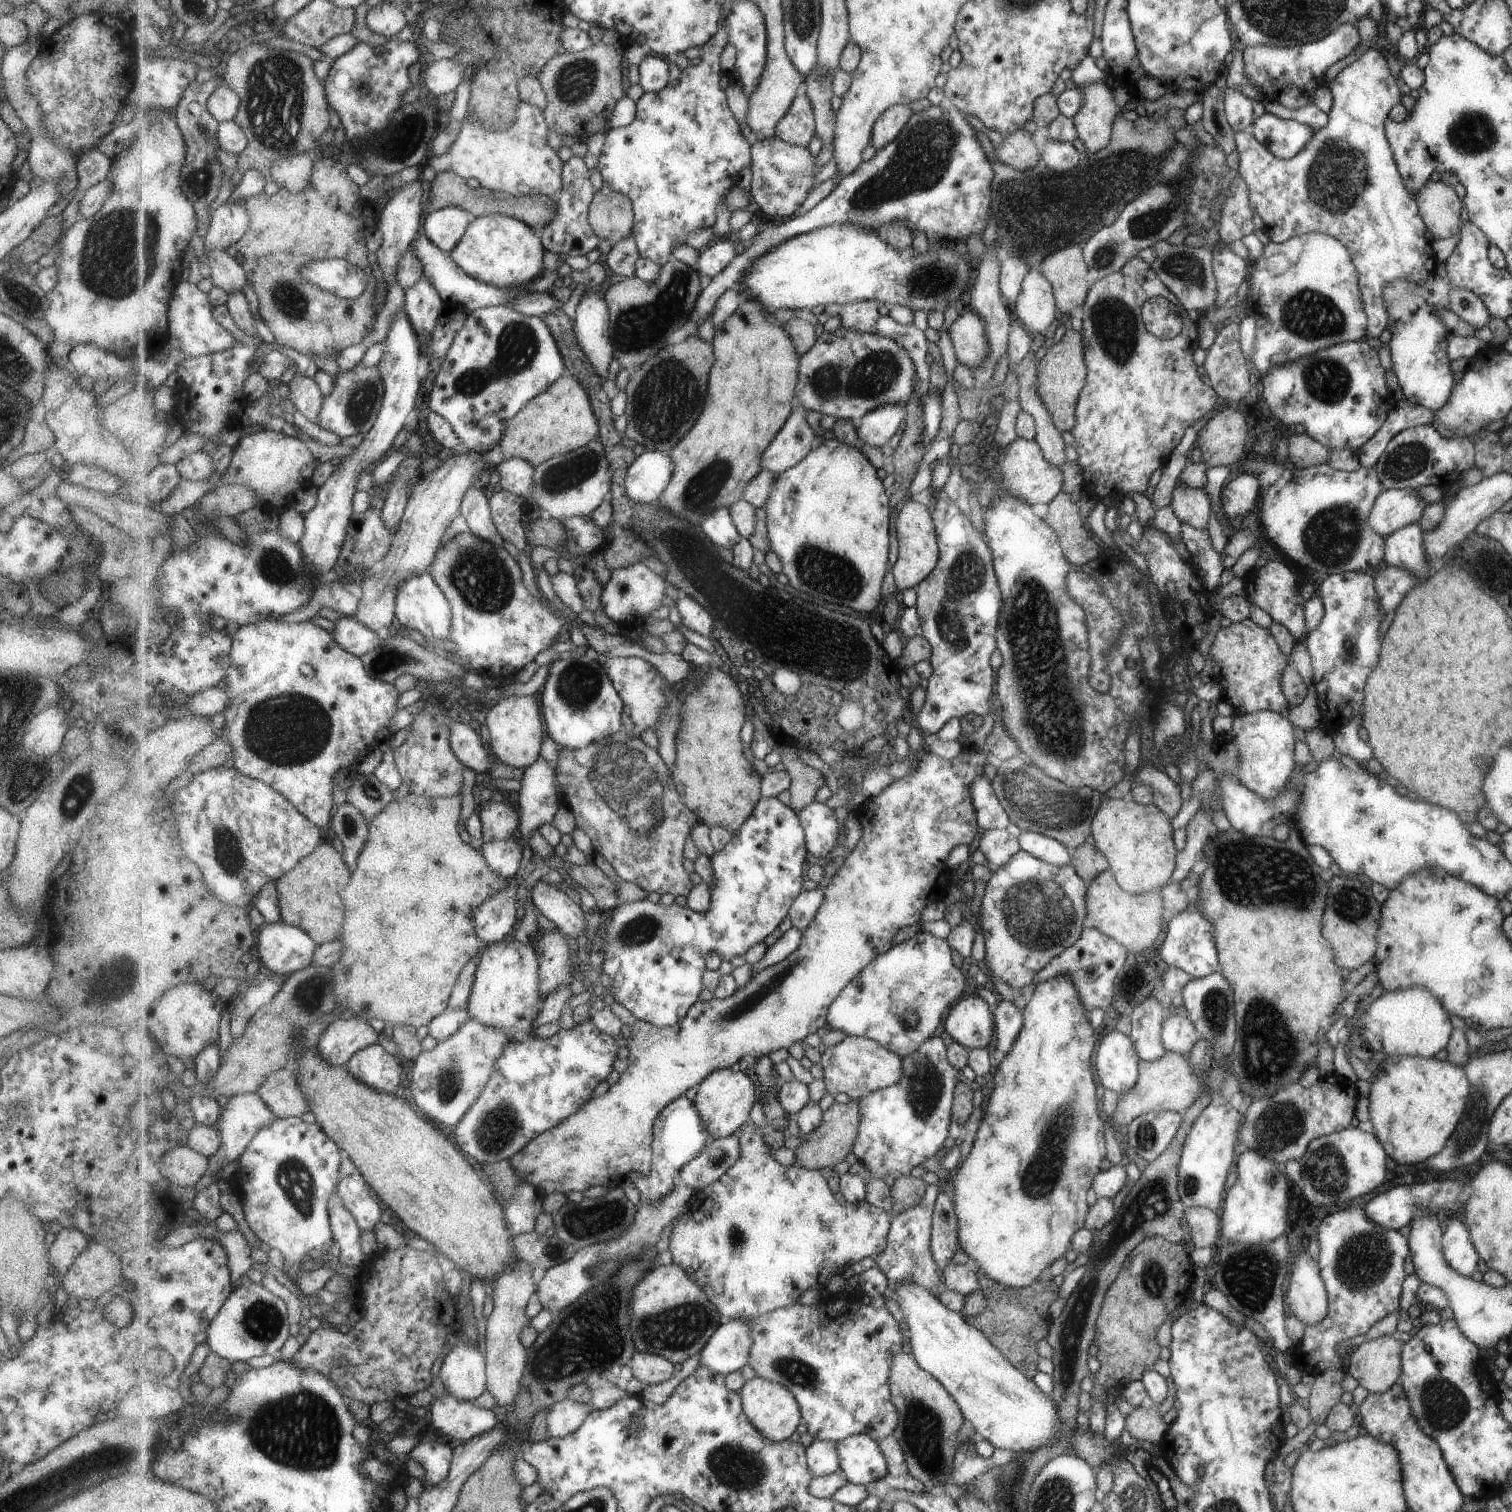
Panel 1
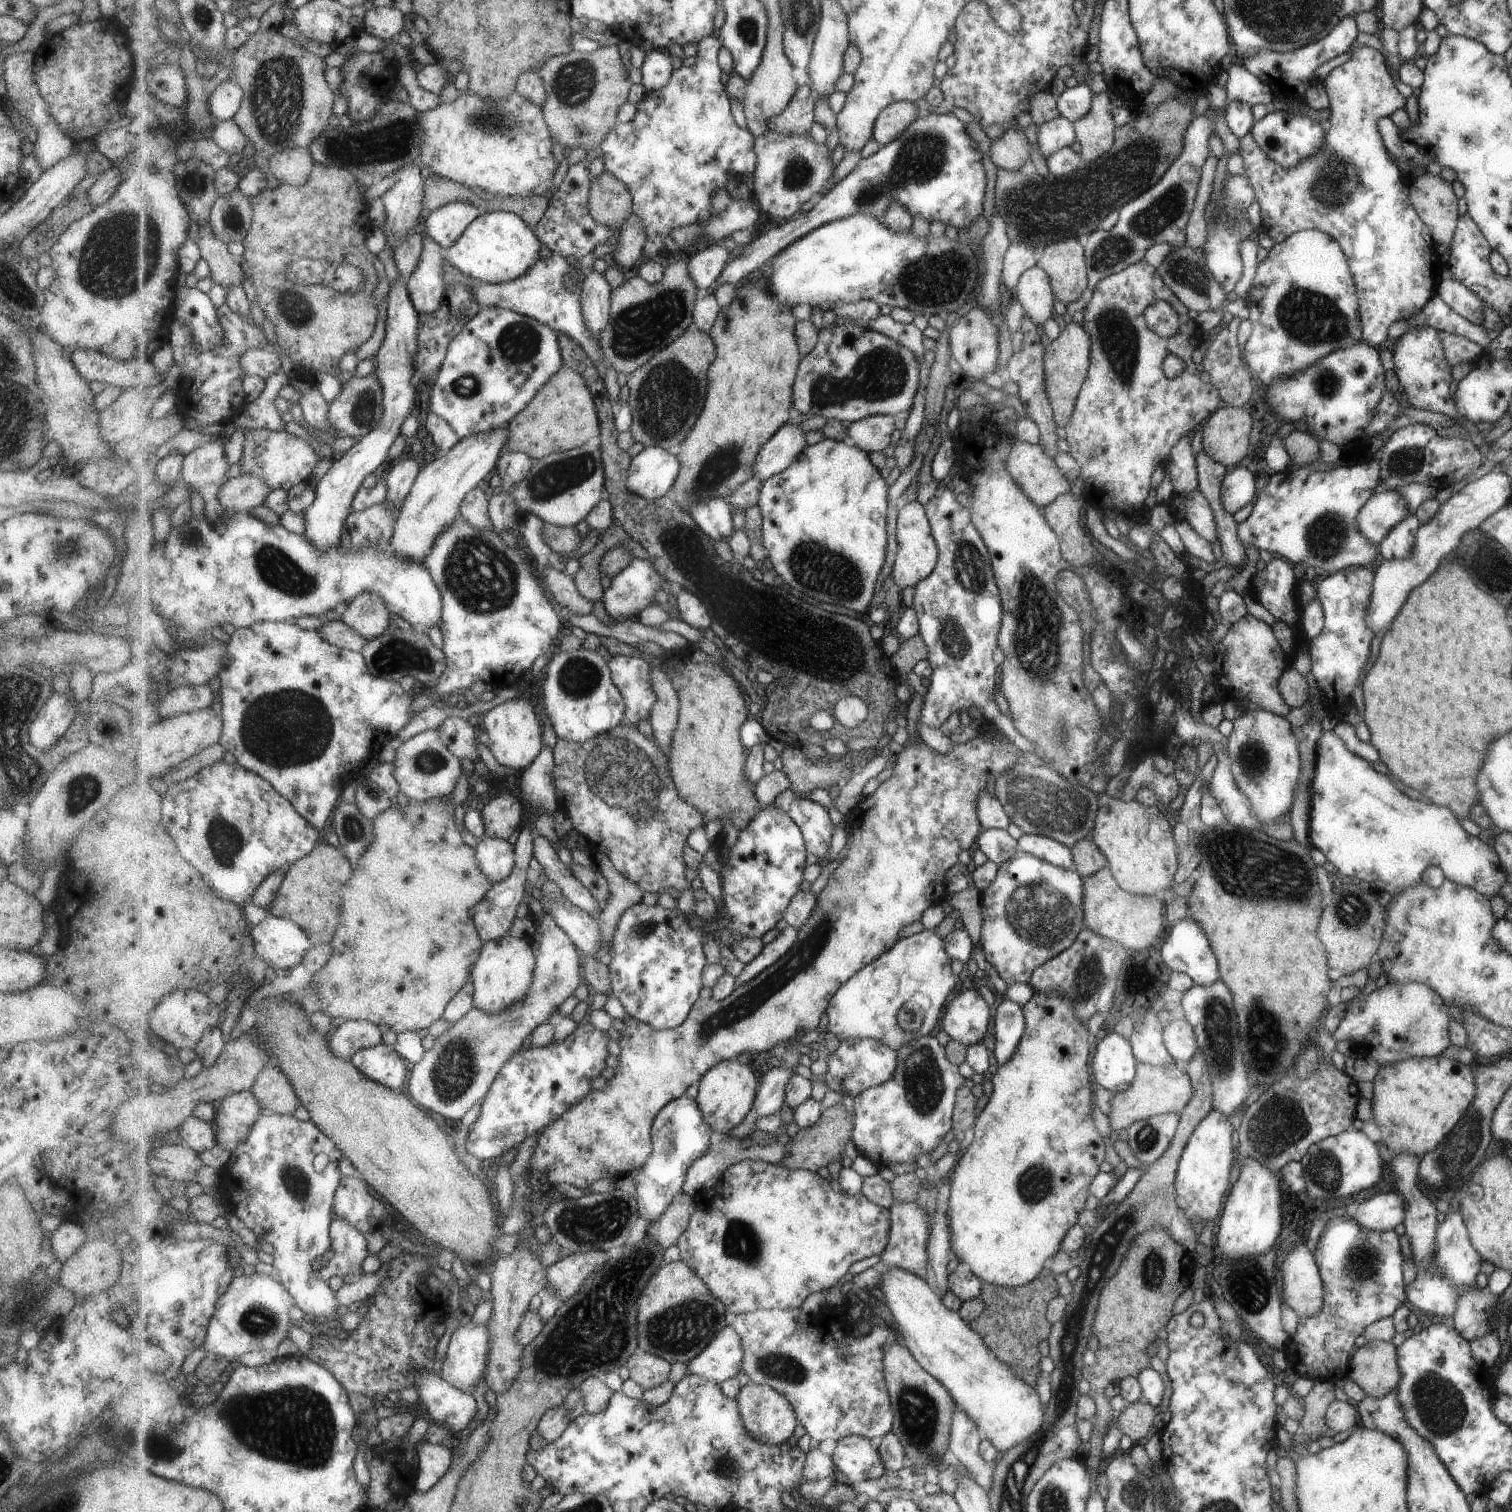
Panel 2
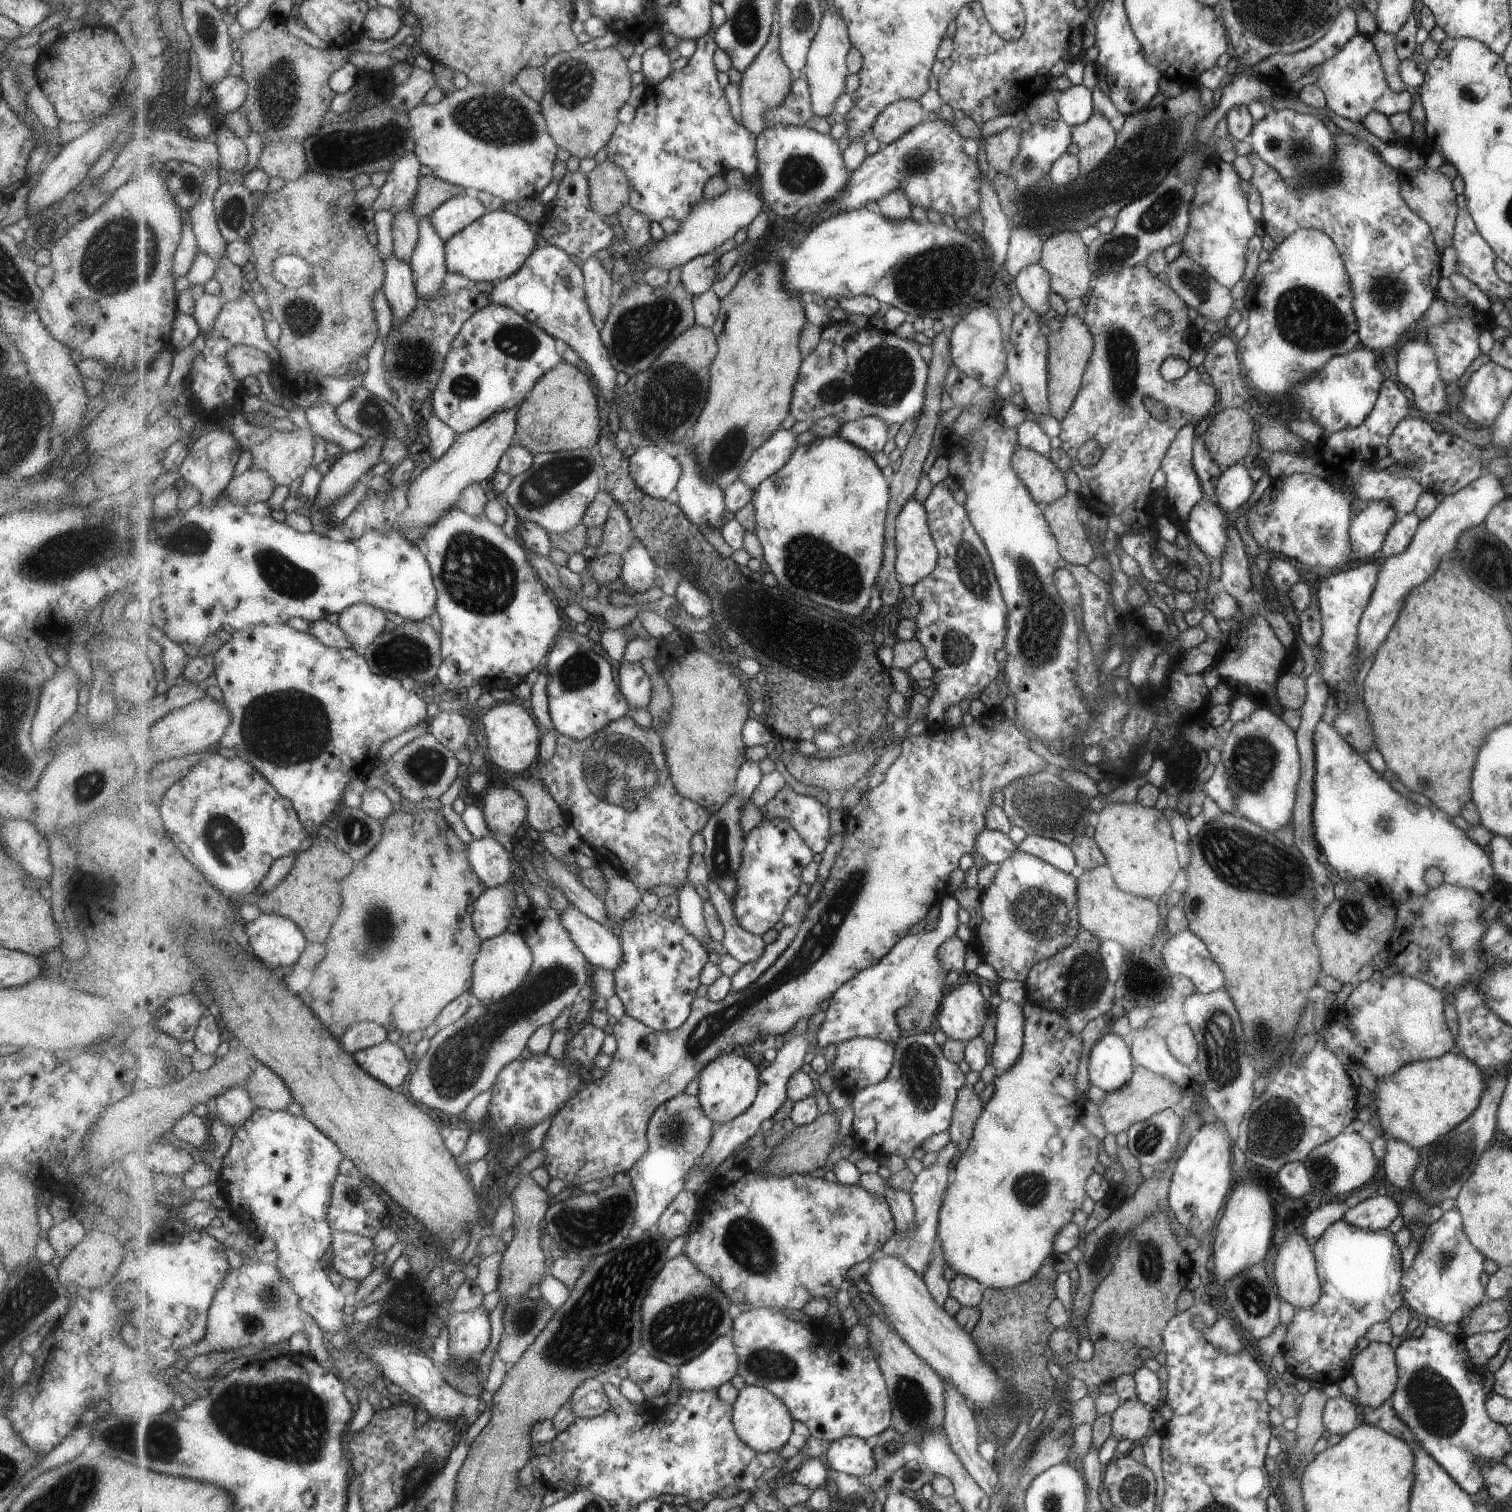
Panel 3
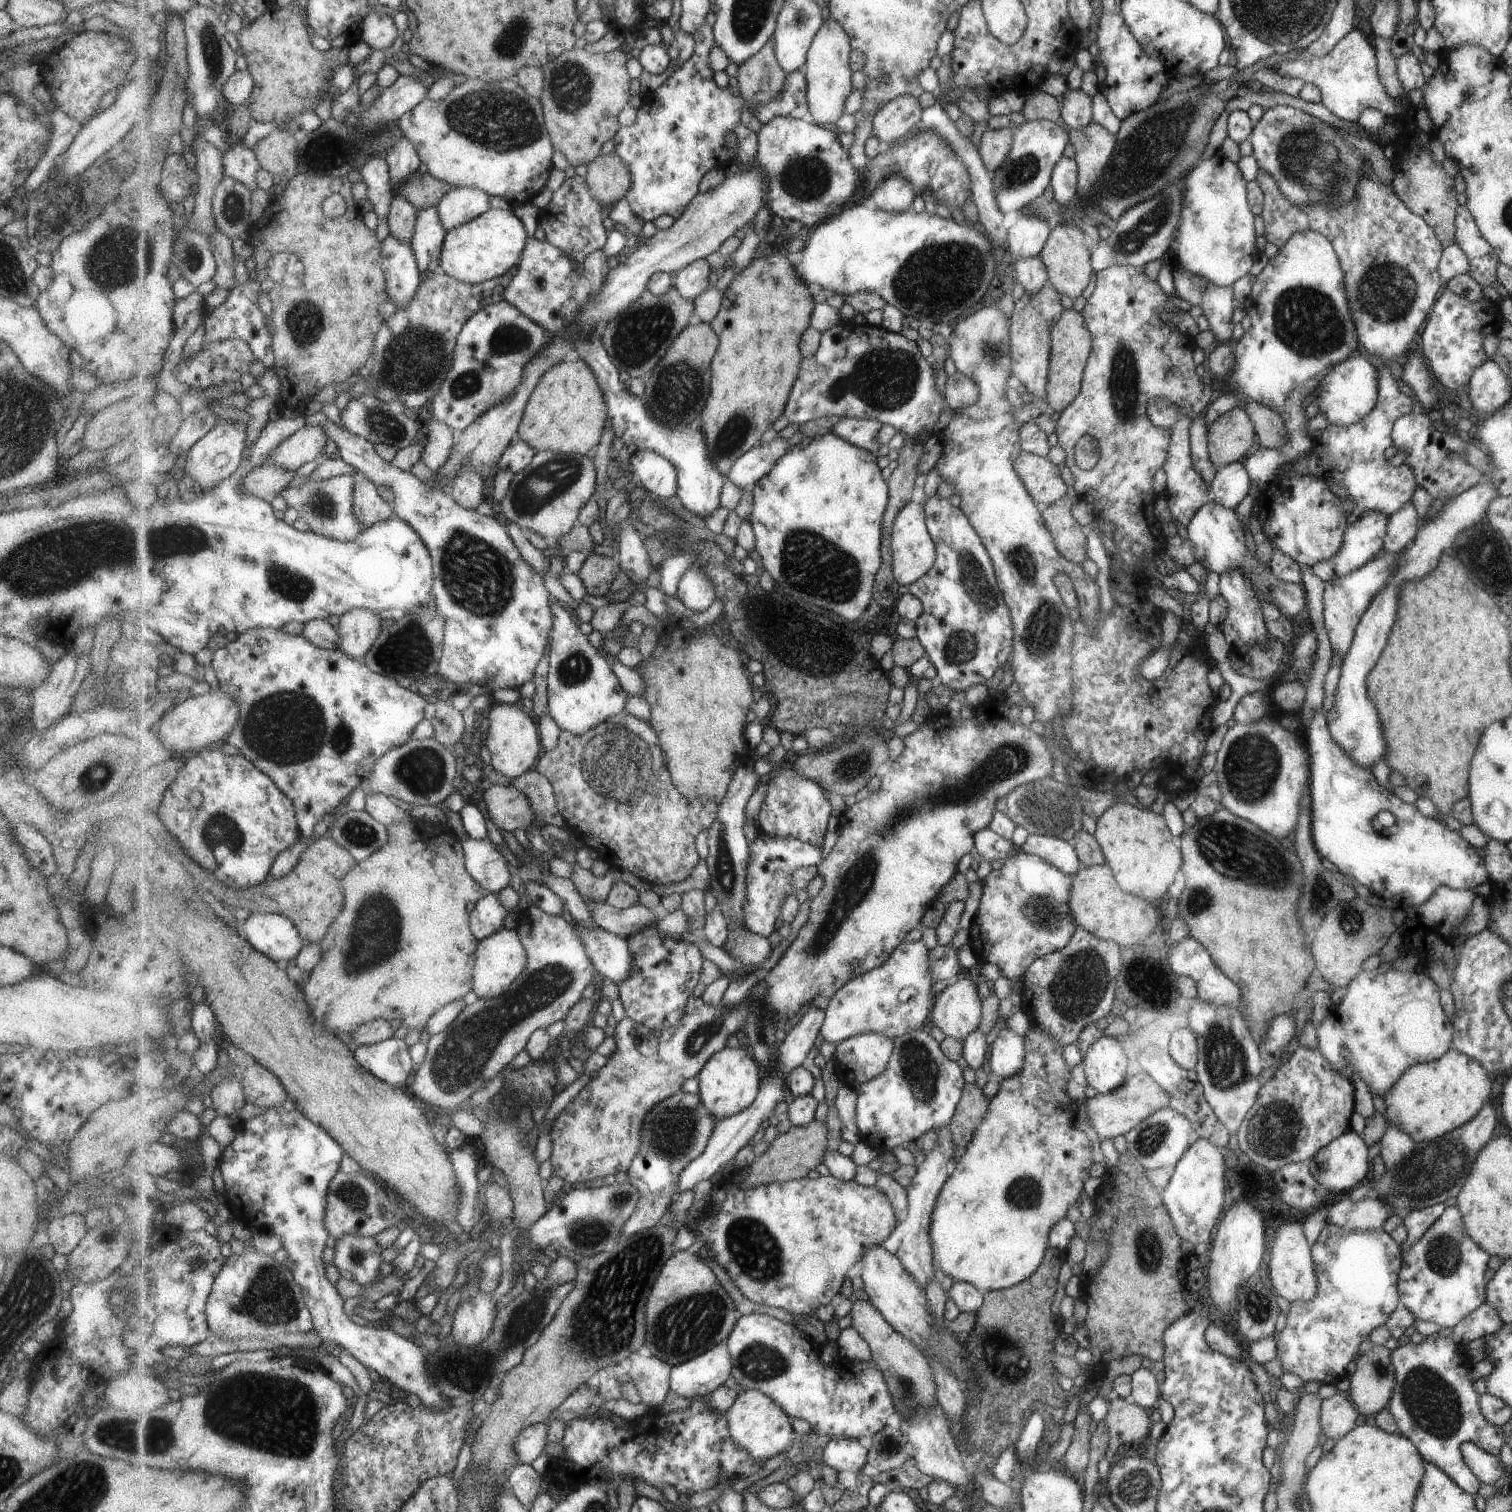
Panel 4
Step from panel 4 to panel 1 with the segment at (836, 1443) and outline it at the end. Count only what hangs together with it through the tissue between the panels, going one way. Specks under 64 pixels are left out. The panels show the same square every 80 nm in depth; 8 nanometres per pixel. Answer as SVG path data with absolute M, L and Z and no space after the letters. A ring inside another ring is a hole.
M867 1433L848 1436L845 1440L837 1443L838 1455L841 1470L846 1472L848 1480L858 1485L869 1484L878 1479L887 1479L889 1470L887 1470L888 1457L885 1456L883 1449L878 1441Z

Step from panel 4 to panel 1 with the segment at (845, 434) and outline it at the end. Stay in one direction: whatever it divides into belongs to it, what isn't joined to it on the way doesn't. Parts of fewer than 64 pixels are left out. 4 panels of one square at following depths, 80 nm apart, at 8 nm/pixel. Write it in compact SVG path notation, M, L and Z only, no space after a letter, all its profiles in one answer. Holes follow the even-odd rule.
M903 403L888 404L869 411L858 422L860 444L865 442L879 448L885 444L894 444L899 424L906 420L907 415L908 409Z

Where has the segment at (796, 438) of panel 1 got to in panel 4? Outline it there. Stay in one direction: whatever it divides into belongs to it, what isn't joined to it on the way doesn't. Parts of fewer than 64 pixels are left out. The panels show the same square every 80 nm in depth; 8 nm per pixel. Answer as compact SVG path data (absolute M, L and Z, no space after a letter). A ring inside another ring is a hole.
M775 437L771 442L759 444L736 460L725 478L743 489L753 488L776 467L789 449L790 445L785 437Z

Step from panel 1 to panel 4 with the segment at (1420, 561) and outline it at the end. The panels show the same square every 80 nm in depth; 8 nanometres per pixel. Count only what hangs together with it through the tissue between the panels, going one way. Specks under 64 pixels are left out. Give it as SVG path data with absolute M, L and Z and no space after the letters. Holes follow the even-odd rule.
M1407 503L1392 516L1388 515L1386 534L1381 552L1399 553L1415 538L1419 530L1419 517L1412 503Z

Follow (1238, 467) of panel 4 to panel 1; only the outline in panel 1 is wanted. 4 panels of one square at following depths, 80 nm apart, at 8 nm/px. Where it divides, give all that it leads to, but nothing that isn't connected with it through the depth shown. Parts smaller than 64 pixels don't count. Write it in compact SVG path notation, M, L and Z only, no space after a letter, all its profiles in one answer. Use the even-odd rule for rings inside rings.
M1241 473L1225 484L1220 494L1220 510L1231 521L1235 516L1245 518L1255 514L1260 483L1251 474Z

